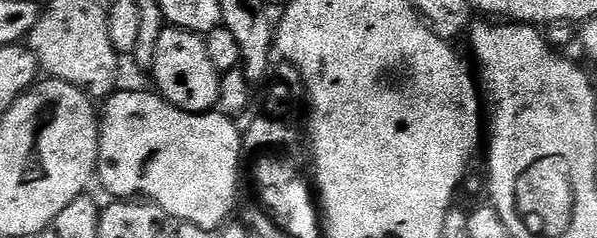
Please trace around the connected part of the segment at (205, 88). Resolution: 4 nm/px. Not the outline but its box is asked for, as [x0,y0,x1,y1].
[151,27,221,113]

